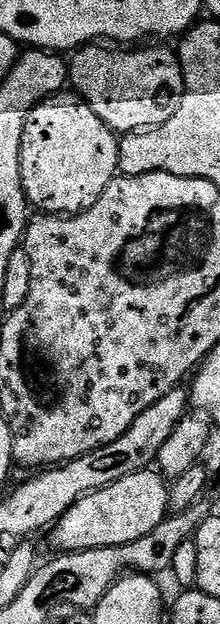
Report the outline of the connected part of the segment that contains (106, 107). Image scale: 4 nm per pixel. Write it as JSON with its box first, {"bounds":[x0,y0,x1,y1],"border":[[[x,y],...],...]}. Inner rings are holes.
{"bounds":[70,45,184,133],"border":[[[89,45],[71,56],[70,83],[76,86],[73,87],[75,94],[85,99],[105,125],[117,133],[142,131],[170,121],[178,113],[184,96],[184,74],[177,52],[167,51],[164,45],[112,49],[116,51],[107,51],[104,47],[107,46]]]}

